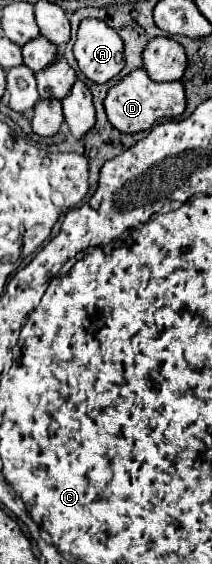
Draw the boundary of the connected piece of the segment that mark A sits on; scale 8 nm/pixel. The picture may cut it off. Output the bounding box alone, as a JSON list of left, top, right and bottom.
[73,19,123,83]

